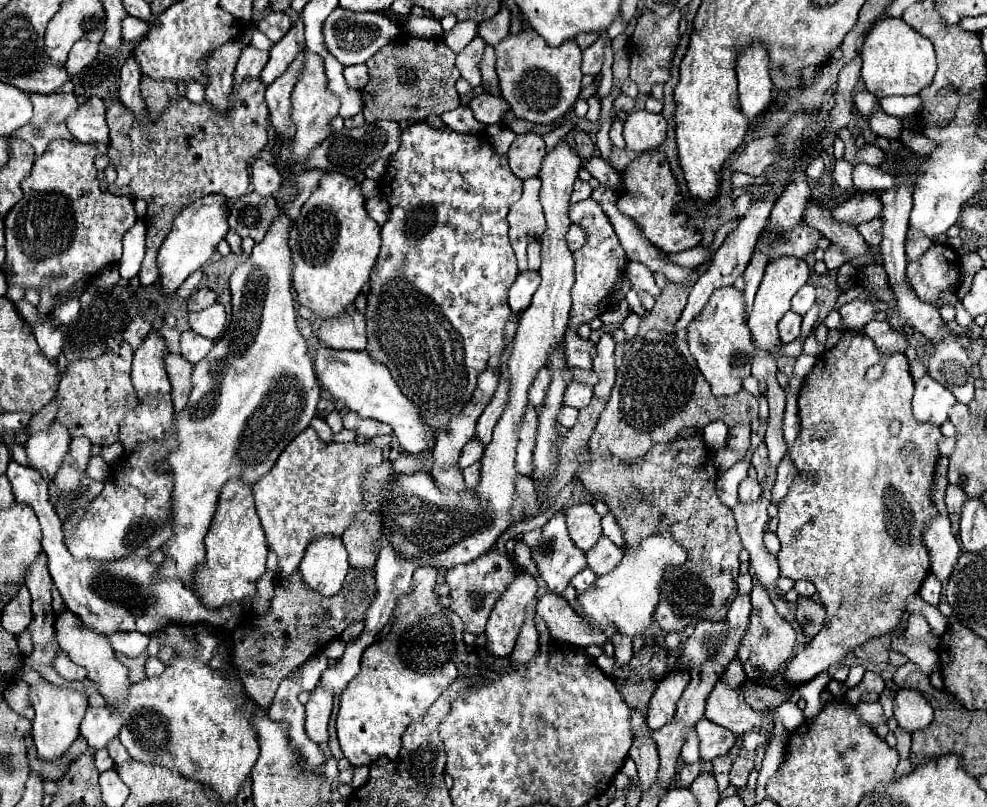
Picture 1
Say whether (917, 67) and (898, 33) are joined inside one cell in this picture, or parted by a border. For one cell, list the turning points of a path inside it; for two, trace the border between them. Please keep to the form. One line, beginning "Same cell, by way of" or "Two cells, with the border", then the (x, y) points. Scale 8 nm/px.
Same cell, by way of (908, 50)

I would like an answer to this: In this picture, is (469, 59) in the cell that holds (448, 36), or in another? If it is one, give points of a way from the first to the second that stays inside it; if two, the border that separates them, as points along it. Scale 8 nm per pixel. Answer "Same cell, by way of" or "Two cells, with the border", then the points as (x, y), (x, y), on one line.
Two cells, with the border (456, 54), (460, 53), (478, 34)

